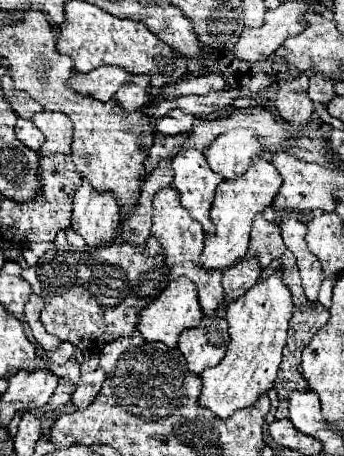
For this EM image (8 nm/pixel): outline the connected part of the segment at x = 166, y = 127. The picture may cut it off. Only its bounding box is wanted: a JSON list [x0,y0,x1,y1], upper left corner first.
[155,109,195,135]

